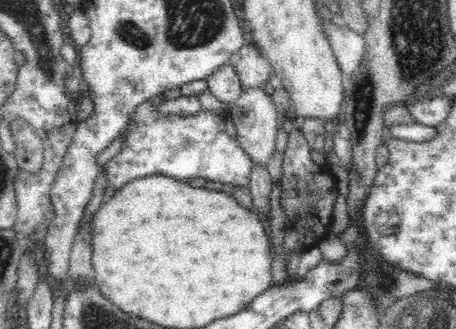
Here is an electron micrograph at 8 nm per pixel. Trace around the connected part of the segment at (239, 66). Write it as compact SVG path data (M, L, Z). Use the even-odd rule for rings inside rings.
M253 44L241 46L234 51L228 58L227 64L238 73L244 89L261 88L269 79L271 83L277 83L275 71L268 59L260 55L259 50Z

